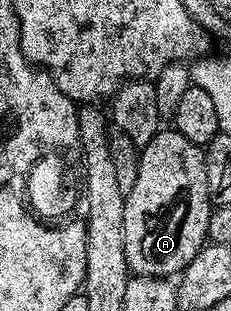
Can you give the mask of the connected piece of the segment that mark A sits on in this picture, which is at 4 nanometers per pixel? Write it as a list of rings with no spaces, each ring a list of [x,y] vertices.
[[[172,127],[162,128],[140,150],[135,187],[125,194],[123,251],[130,274],[176,278],[199,255],[209,236],[211,202],[202,146]]]

